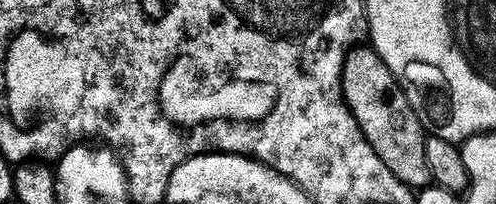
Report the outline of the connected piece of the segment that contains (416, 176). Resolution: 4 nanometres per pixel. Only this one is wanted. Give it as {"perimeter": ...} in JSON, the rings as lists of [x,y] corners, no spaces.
{"perimeter":[[[360,44],[351,47],[351,51],[343,61],[341,72],[341,88],[343,99],[353,112],[365,140],[381,156],[381,164],[397,176],[405,185],[412,188],[422,188],[432,185],[429,164],[425,160],[425,144],[428,135],[419,122],[415,109],[409,104],[399,80],[381,60],[381,56],[370,44]]]}

